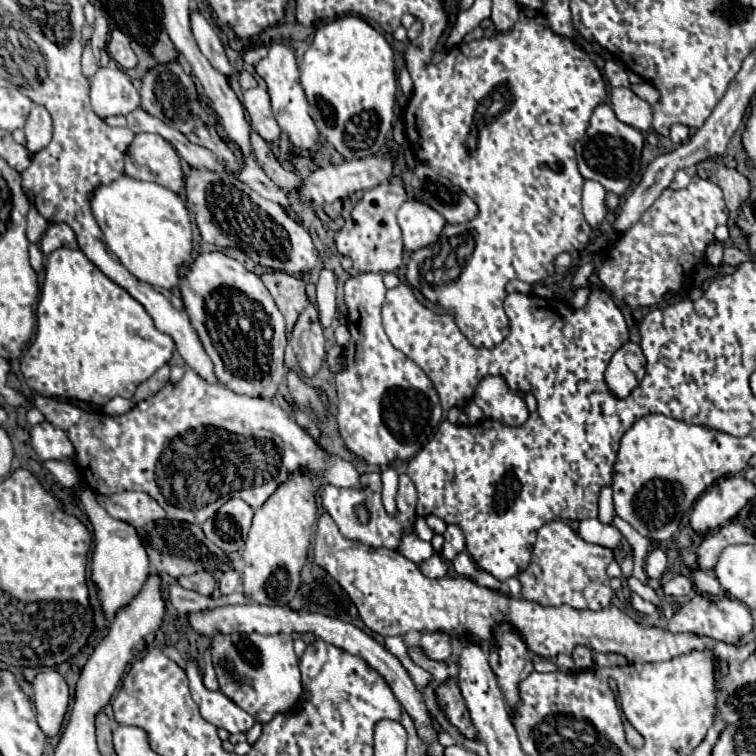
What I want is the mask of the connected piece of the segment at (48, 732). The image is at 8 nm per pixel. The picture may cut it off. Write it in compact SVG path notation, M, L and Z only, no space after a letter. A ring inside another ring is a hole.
M43 668L35 680L35 708L37 708L37 724L45 736L53 738L59 734L63 718L69 708L69 690L61 674L53 668Z

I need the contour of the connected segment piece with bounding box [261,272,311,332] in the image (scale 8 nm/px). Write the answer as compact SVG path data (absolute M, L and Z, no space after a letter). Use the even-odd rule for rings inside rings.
M265 272L261 274L263 284L275 298L275 304L285 316L287 322L287 332L293 330L299 314L311 304L307 296L307 282L301 276L291 276L287 272Z

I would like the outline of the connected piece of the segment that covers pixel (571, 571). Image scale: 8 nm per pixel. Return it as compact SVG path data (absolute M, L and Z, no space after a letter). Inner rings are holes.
M553 520L541 528L541 536L533 546L531 562L525 568L525 572L517 576L523 586L521 596L539 602L541 606L569 604L577 610L607 608L611 604L613 590L609 586L609 576L605 570L613 560L613 550L585 542L575 534L575 530L567 522Z

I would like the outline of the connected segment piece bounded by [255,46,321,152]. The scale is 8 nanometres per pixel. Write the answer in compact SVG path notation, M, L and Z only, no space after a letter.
M271 46L267 56L255 66L255 70L267 84L267 92L271 96L271 106L273 106L273 116L279 122L281 130L289 134L293 148L297 152L319 150L321 148L319 132L317 132L317 126L313 124L313 118L309 116L309 104L305 100L305 92L299 82L299 68L297 68L295 52L287 46Z

